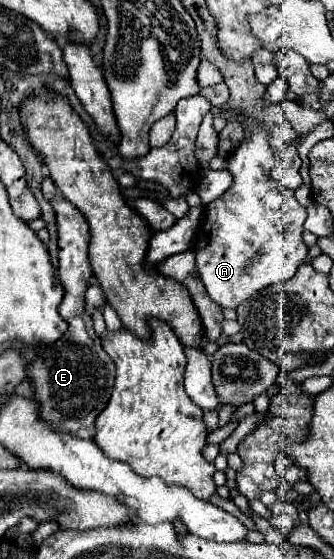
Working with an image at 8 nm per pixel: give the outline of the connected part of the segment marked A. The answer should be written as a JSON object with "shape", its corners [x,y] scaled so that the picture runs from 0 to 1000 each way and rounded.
{"shape":[[[781,225],[746,229],[751,240],[686,286],[698,333],[620,369],[578,436],[590,487],[662,551],[710,551],[781,515],[865,501],[889,476],[919,465],[919,440],[901,429],[919,379],[883,358],[877,340],[805,315],[823,297],[805,261],[811,236]]]}

